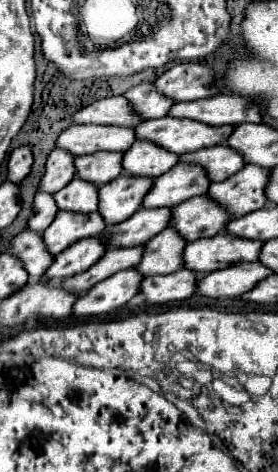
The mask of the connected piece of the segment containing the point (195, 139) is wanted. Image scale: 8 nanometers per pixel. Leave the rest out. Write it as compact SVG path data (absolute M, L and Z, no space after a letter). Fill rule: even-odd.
M159 117L143 121L135 127L135 139L151 141L171 153L191 153L191 149L203 149L223 143L223 137L233 127L207 127L199 121L179 121L175 117Z

